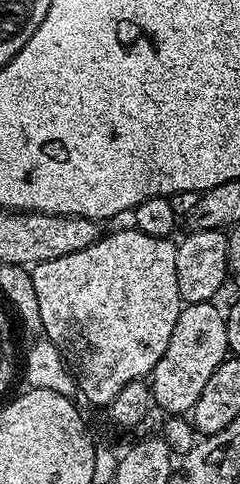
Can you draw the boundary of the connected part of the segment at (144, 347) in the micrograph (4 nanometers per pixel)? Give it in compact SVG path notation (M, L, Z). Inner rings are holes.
M128 227L128 229L121 230L120 233L111 233L108 237L100 236L95 244L89 246L87 249L77 251L73 255L61 255L61 259L42 261L42 263L30 270L33 288L37 293L45 337L51 340L62 353L71 373L74 374L75 382L78 385L78 392L83 397L84 395L87 396L93 404L102 405L102 407L109 406L117 395L117 391L121 391L121 387L125 387L125 383L141 381L148 375L151 375L154 368L157 367L158 360L165 353L165 349L170 343L170 336L173 335L173 329L177 325L178 315L181 310L179 292L177 291L175 247L176 242L174 240L166 237L145 235L140 229Z

